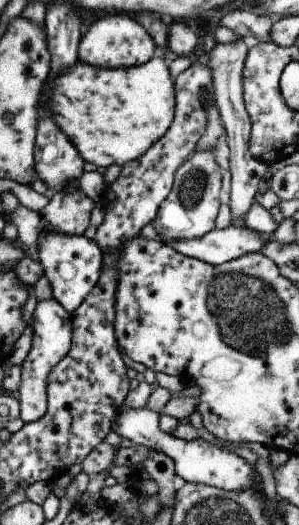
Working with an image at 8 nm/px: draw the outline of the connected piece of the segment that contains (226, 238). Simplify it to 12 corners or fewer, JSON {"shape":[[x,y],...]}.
{"shape":[[230,224],[172,246],[219,265],[261,252],[255,230]]}

